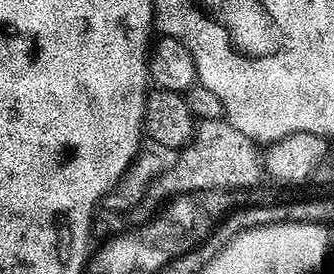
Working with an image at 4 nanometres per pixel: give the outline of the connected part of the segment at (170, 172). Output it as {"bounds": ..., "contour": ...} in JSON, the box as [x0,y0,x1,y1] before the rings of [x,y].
{"bounds":[154,119,262,199],"contour":[[[226,119],[218,121],[197,120],[194,136],[179,150],[176,162],[156,177],[154,188],[160,197],[172,199],[177,194],[198,192],[220,187],[224,189],[246,189],[259,186],[262,179],[262,159],[257,142],[250,140]]]}

